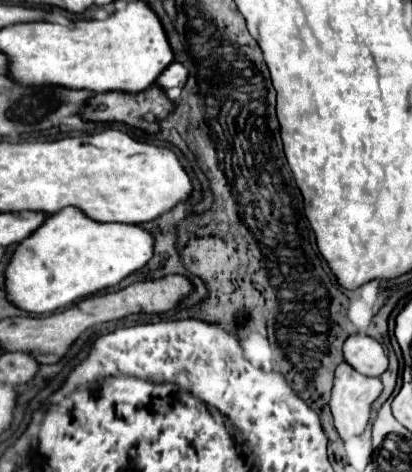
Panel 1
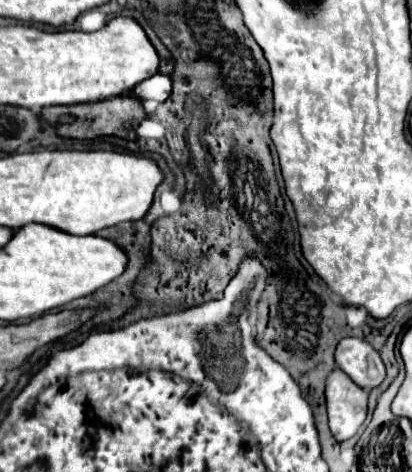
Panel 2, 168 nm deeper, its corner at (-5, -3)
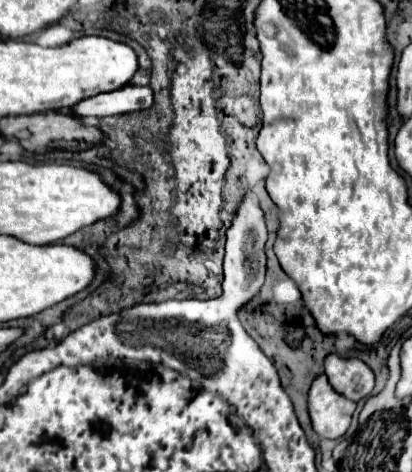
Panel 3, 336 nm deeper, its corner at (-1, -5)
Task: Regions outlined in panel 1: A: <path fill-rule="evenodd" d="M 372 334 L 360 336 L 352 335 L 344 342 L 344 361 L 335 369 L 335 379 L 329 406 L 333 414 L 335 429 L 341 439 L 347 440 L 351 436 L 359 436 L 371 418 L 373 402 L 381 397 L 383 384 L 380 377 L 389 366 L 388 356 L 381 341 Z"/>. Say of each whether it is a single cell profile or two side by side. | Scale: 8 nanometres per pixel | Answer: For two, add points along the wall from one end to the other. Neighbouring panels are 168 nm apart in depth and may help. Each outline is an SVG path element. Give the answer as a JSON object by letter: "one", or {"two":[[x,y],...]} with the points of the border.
{"A":{"two":[[344,361],[361,373],[379,377]]}}

